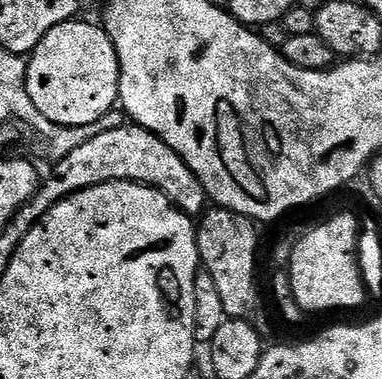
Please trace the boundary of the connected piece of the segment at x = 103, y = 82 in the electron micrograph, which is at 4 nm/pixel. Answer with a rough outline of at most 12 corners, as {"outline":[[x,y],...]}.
{"outline":[[83,18],[29,53],[29,97],[62,127],[119,104],[117,50]]}

